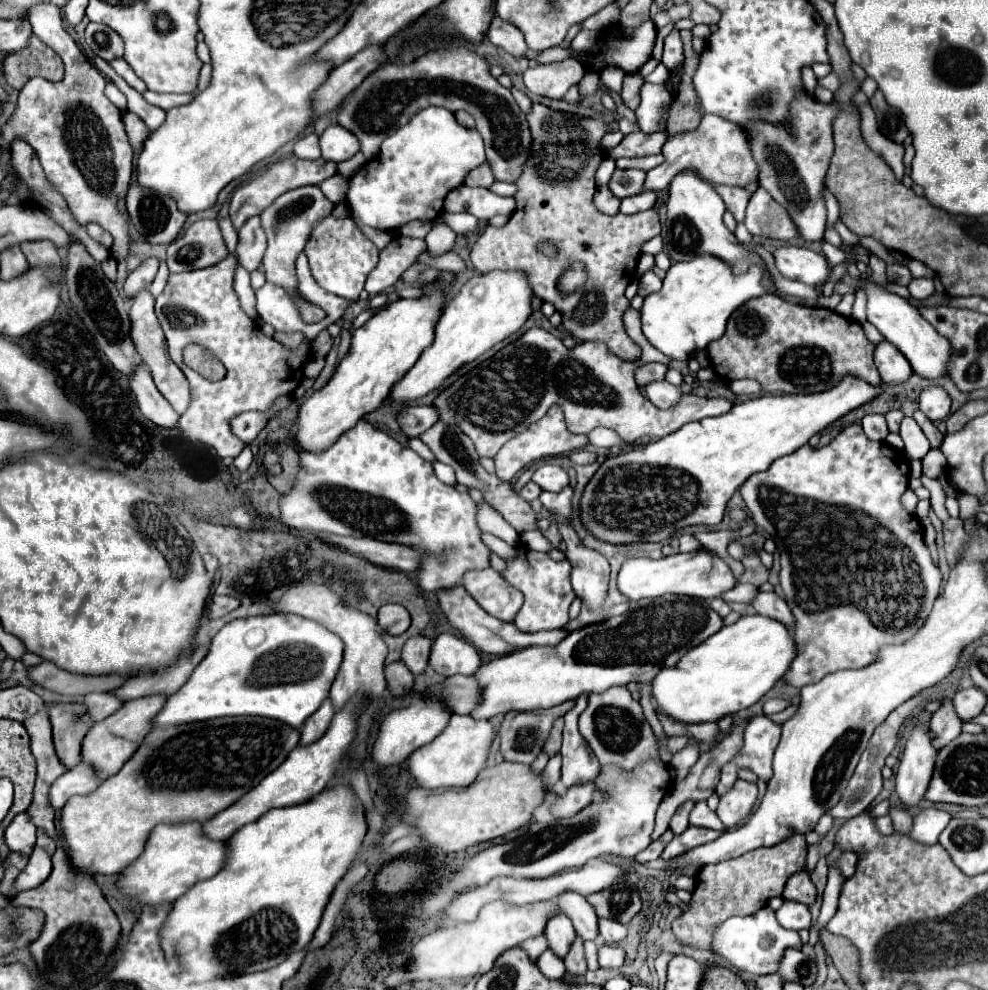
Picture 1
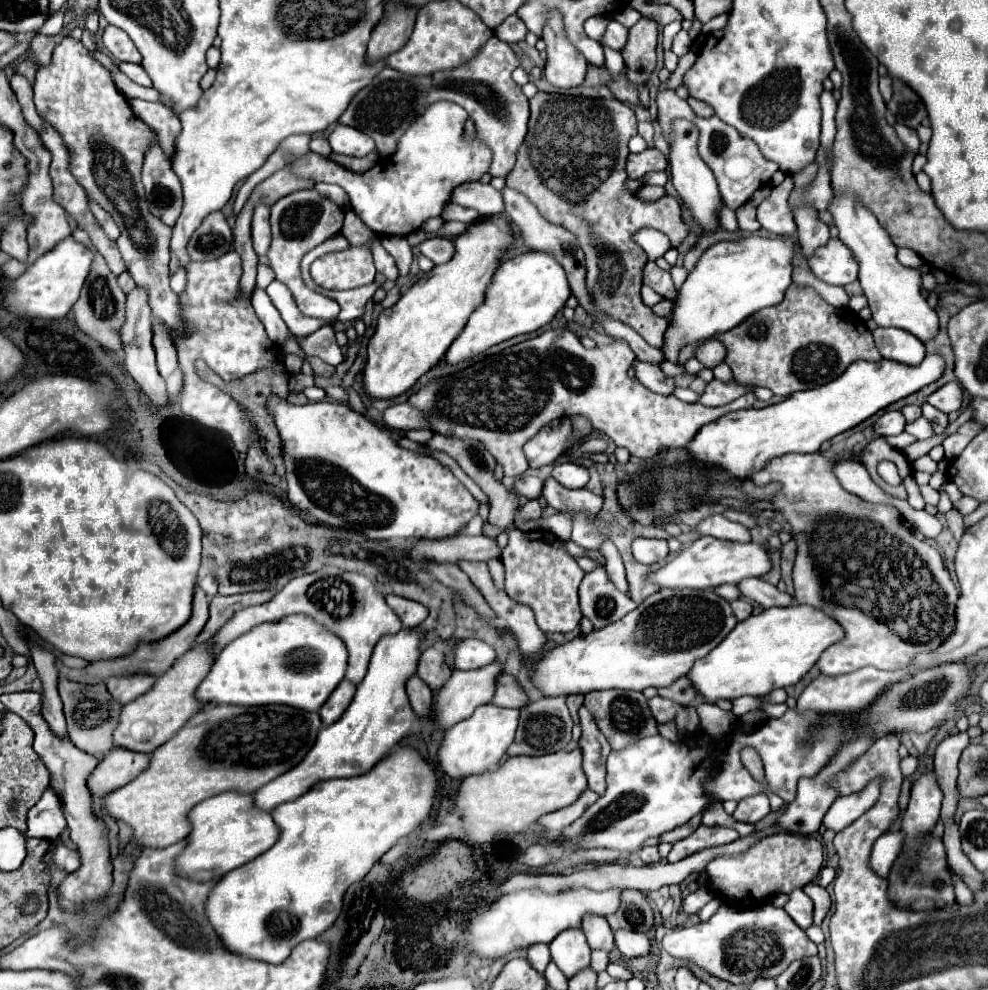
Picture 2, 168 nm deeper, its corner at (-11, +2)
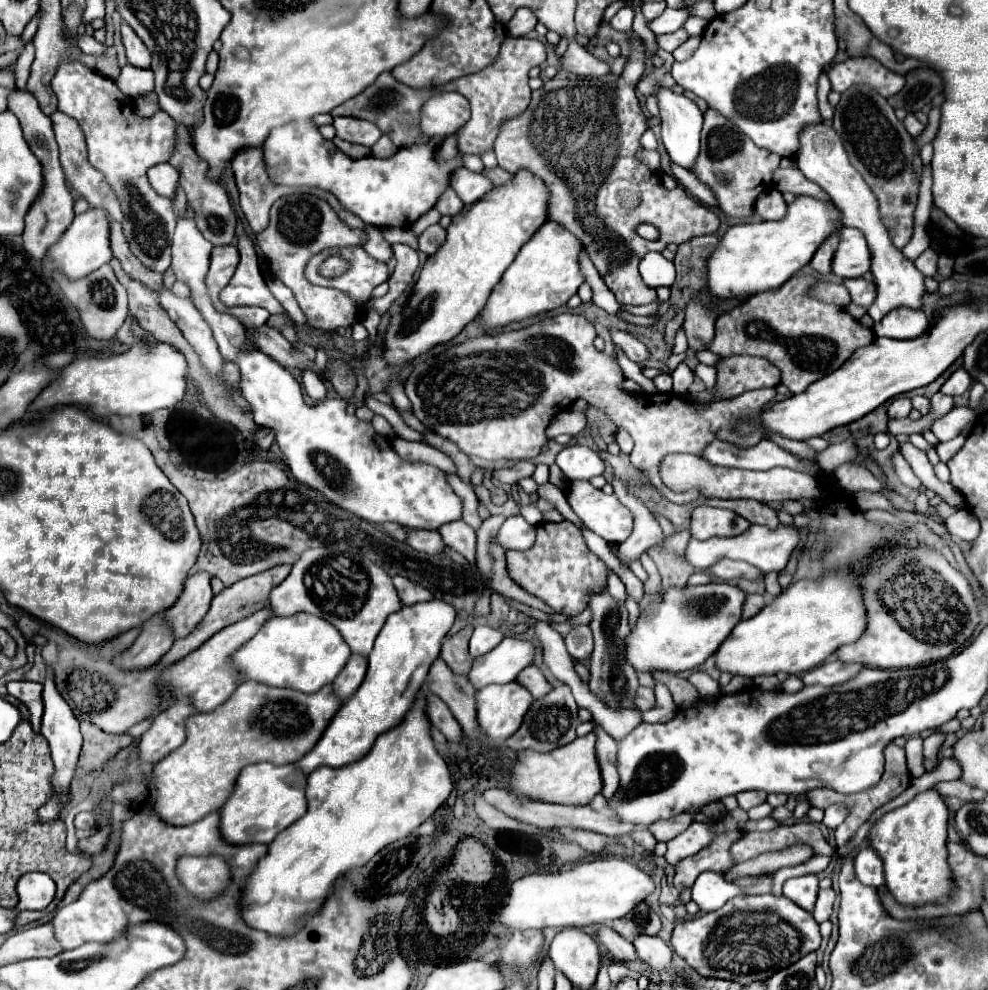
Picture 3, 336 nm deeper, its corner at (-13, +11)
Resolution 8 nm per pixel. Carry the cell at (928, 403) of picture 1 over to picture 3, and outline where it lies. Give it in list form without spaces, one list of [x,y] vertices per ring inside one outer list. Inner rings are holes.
[[[958,369],[958,371],[954,371],[954,373],[950,375],[950,379],[940,387],[940,393],[956,397],[956,395],[962,395],[964,391],[968,391],[970,385],[972,385],[972,377],[970,377],[964,369]]]

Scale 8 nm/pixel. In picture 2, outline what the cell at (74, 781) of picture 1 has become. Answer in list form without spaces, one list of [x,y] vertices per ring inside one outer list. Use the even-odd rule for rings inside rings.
[[[118,748],[108,752],[92,776],[88,778],[90,792],[94,796],[102,796],[110,790],[126,786],[130,780],[134,780],[138,774],[142,774],[150,764],[150,754],[146,752],[134,752],[126,748]]]

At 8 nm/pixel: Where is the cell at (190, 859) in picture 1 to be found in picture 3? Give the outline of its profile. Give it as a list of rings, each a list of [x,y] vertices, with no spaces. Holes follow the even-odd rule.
[[[258,763],[242,769],[234,783],[230,797],[224,807],[220,807],[220,835],[228,845],[268,845],[272,839],[290,827],[296,819],[306,813],[306,775],[302,775],[296,765],[272,765]]]

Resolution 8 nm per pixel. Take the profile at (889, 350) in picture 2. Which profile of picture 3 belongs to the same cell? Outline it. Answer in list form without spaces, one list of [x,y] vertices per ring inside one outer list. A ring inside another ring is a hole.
[[[900,307],[890,311],[882,321],[874,323],[876,337],[890,337],[890,339],[916,339],[926,333],[928,319],[924,311],[914,311],[908,307]]]

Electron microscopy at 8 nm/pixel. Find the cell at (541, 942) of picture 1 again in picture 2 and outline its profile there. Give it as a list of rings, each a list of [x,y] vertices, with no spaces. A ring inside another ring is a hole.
[[[534,944],[532,948],[528,948],[528,962],[532,964],[534,970],[538,970],[540,974],[544,974],[548,962],[550,962],[550,952],[546,944]]]

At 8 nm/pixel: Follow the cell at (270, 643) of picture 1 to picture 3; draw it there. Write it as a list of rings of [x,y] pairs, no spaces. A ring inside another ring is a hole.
[[[294,613],[290,617],[270,617],[248,643],[230,655],[230,663],[240,681],[316,693],[336,679],[350,655],[350,647],[334,625],[310,613]]]

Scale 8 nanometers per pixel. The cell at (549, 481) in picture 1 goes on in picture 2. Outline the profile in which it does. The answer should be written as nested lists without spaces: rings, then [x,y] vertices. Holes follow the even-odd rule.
[[[564,462],[564,464],[554,466],[552,478],[556,478],[566,488],[584,488],[590,480],[590,472],[588,472],[588,468],[584,468],[580,464]]]

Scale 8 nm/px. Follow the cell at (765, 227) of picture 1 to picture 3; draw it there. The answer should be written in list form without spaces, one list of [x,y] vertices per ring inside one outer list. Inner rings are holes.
[[[776,189],[764,191],[756,201],[756,213],[766,221],[768,219],[782,219],[786,215],[786,211],[788,211],[788,205]]]

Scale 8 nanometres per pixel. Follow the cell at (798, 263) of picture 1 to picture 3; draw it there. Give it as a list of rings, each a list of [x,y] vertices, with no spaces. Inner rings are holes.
[[[850,227],[840,229],[840,243],[832,259],[832,273],[842,279],[850,279],[862,277],[868,269],[870,269],[870,253],[864,235]]]

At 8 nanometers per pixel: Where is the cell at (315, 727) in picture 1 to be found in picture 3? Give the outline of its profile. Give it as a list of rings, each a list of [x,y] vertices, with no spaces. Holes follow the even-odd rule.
[[[352,655],[348,659],[346,667],[340,671],[340,675],[332,683],[336,697],[340,701],[346,701],[360,687],[364,675],[366,675],[366,659],[358,657],[358,655]]]

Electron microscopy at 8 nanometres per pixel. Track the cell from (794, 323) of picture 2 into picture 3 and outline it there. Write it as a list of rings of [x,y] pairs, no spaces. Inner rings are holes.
[[[794,275],[786,285],[778,291],[768,291],[750,297],[746,303],[734,307],[728,313],[722,313],[716,319],[716,337],[710,343],[710,351],[720,357],[732,355],[752,355],[762,357],[774,363],[782,373],[782,385],[790,389],[790,393],[802,393],[810,383],[822,379],[824,375],[836,371],[858,347],[870,345],[874,341],[874,331],[860,325],[844,307],[834,303],[822,303],[810,291],[818,285],[818,279],[812,275]]]

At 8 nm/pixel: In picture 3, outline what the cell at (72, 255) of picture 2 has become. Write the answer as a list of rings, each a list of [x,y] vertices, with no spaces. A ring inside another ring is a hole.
[[[90,209],[82,215],[76,215],[72,225],[68,227],[68,231],[62,233],[62,239],[58,243],[54,243],[50,247],[50,251],[46,251],[44,259],[42,259],[42,275],[54,279],[56,269],[58,273],[62,273],[66,279],[74,281],[74,279],[82,279],[86,275],[90,275],[90,271],[96,271],[98,267],[102,267],[104,263],[108,263],[112,259],[112,251],[110,251],[110,243],[108,243],[108,213],[104,209]]]

